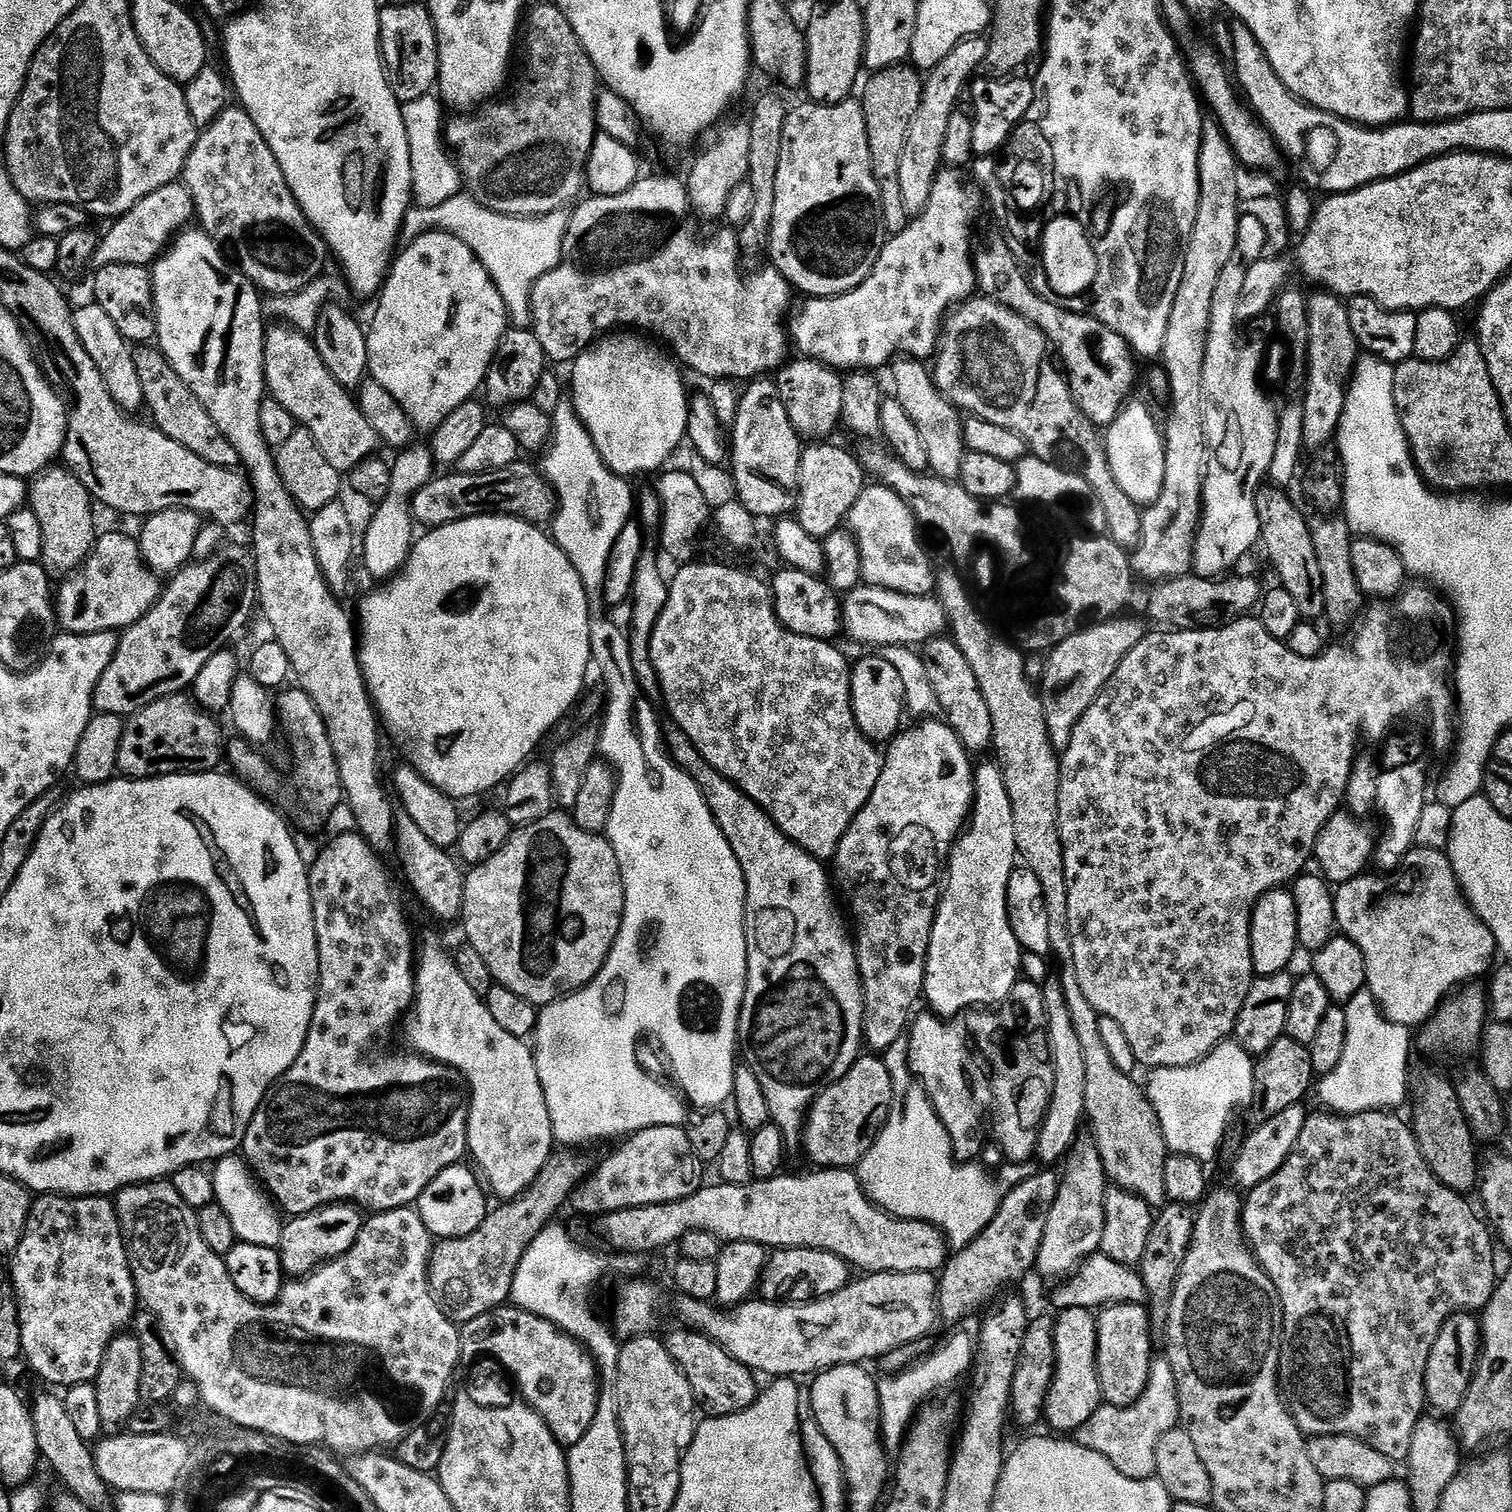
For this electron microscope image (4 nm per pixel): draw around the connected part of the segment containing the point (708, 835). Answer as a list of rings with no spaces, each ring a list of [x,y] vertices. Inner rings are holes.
[[[688,784],[688,788],[680,788],[680,796],[672,796],[672,792],[668,792],[668,788],[664,788],[664,792],[648,792],[648,788],[644,788],[644,792],[639,792],[639,793],[638,793],[638,792],[636,792],[636,788],[626,788],[626,789],[625,789],[625,790],[623,790],[623,791],[622,791],[622,792],[620,792],[620,794],[621,794],[621,797],[622,797],[622,798],[623,798],[623,800],[617,800],[617,802],[616,802],[616,803],[615,803],[615,804],[614,804],[614,810],[613,810],[613,811],[612,811],[612,813],[611,813],[611,814],[610,814],[610,822],[609,822],[609,823],[608,823],[608,831],[607,831],[607,833],[606,833],[606,835],[607,835],[607,837],[608,837],[608,839],[609,839],[609,840],[611,840],[611,842],[612,842],[612,844],[613,844],[613,845],[615,845],[615,847],[616,847],[616,850],[617,850],[617,853],[618,853],[618,855],[619,855],[619,858],[620,858],[620,866],[621,866],[621,869],[622,869],[622,871],[623,871],[623,874],[624,874],[624,923],[623,923],[623,925],[622,925],[622,944],[623,944],[623,940],[624,940],[624,952],[625,952],[625,954],[626,954],[626,955],[628,955],[628,956],[632,956],[632,957],[630,957],[630,958],[629,958],[629,960],[628,960],[628,961],[626,961],[626,962],[625,962],[625,964],[615,964],[615,962],[609,962],[609,963],[607,963],[607,964],[605,964],[605,965],[604,965],[604,969],[603,969],[603,970],[601,970],[601,972],[599,972],[599,974],[598,974],[598,975],[596,975],[596,977],[595,977],[595,978],[593,978],[593,980],[591,980],[591,982],[590,982],[590,983],[589,983],[589,984],[588,984],[588,985],[586,985],[586,986],[585,986],[585,988],[581,988],[581,989],[580,989],[580,991],[578,991],[578,992],[574,992],[574,993],[572,993],[572,995],[571,995],[571,996],[566,996],[566,997],[564,997],[564,999],[562,999],[562,1000],[555,1000],[555,1001],[554,1001],[554,1003],[553,1003],[553,1004],[545,1004],[545,1005],[543,1005],[543,1008],[542,1008],[542,1011],[541,1011],[541,1012],[540,1012],[540,1013],[539,1013],[539,1016],[538,1016],[538,1019],[537,1019],[537,1022],[536,1022],[536,1030],[535,1030],[535,1033],[534,1033],[534,1041],[535,1041],[535,1040],[536,1040],[536,1044],[535,1044],[535,1043],[534,1043],[534,1055],[535,1055],[535,1057],[536,1057],[536,1069],[537,1069],[537,1070],[538,1070],[538,1078],[539,1078],[539,1079],[540,1079],[540,1081],[541,1081],[541,1082],[542,1082],[542,1086],[543,1086],[543,1087],[544,1087],[544,1093],[545,1093],[545,1094],[546,1094],[546,1106],[547,1106],[547,1107],[548,1107],[548,1109],[549,1109],[549,1110],[550,1110],[550,1120],[551,1120],[551,1122],[552,1122],[552,1135],[553,1135],[553,1137],[554,1137],[554,1140],[555,1140],[555,1143],[556,1143],[556,1144],[557,1144],[557,1145],[560,1145],[560,1144],[588,1144],[588,1143],[590,1143],[590,1142],[598,1142],[598,1141],[600,1141],[600,1140],[612,1140],[612,1139],[614,1139],[614,1138],[615,1138],[615,1136],[624,1136],[624,1137],[620,1137],[620,1138],[628,1138],[628,1137],[631,1137],[631,1136],[632,1136],[632,1135],[633,1135],[633,1134],[635,1134],[635,1133],[637,1133],[637,1132],[641,1132],[641,1131],[642,1131],[642,1130],[646,1130],[646,1129],[647,1129],[647,1128],[657,1128],[657,1127],[658,1127],[658,1126],[670,1126],[670,1125],[671,1125],[671,1124],[674,1124],[674,1125],[677,1125],[677,1126],[680,1126],[680,1125],[683,1125],[683,1124],[684,1124],[684,1123],[685,1123],[685,1122],[684,1122],[684,1120],[685,1120],[685,1119],[686,1119],[686,1118],[687,1118],[687,1116],[688,1116],[688,1102],[690,1102],[690,1103],[692,1103],[692,1104],[693,1104],[693,1106],[694,1106],[694,1107],[696,1107],[696,1108],[704,1108],[704,1109],[700,1109],[700,1110],[716,1110],[716,1109],[719,1109],[719,1108],[716,1108],[716,1107],[718,1107],[718,1106],[719,1106],[719,1104],[724,1104],[724,1103],[726,1103],[726,1102],[727,1102],[727,1100],[728,1100],[728,1103],[729,1103],[729,1101],[731,1101],[731,1100],[732,1100],[732,1099],[733,1099],[733,1096],[734,1096],[734,1095],[733,1095],[733,1092],[734,1092],[734,1090],[735,1090],[735,1076],[736,1076],[736,1072],[737,1072],[737,1069],[738,1069],[738,1063],[736,1063],[736,1043],[738,1043],[738,1042],[739,1042],[739,1040],[740,1040],[740,1011],[742,1011],[742,1010],[743,1010],[743,1008],[744,1008],[744,995],[746,995],[746,994],[747,994],[747,992],[748,992],[748,948],[749,948],[749,952],[750,952],[750,936],[749,936],[749,933],[748,933],[748,936],[747,936],[747,934],[746,934],[746,933],[744,933],[744,912],[745,912],[745,916],[746,916],[746,909],[747,909],[747,908],[748,908],[748,907],[749,907],[749,902],[748,902],[748,882],[747,882],[747,879],[746,879],[746,877],[745,877],[745,874],[744,874],[744,866],[743,866],[743,863],[742,863],[742,860],[741,860],[741,857],[740,857],[740,856],[739,856],[739,855],[738,855],[738,852],[737,852],[737,849],[735,849],[735,848],[733,848],[733,847],[732,847],[732,841],[731,841],[731,839],[730,839],[730,837],[729,837],[729,835],[728,835],[728,833],[727,833],[727,832],[725,832],[725,831],[724,831],[724,829],[723,829],[723,828],[721,828],[721,826],[720,826],[720,824],[719,824],[719,822],[717,822],[717,821],[716,821],[716,815],[715,815],[715,814],[714,814],[714,813],[712,813],[712,808],[711,808],[711,806],[710,806],[710,805],[708,805],[708,798],[707,798],[707,796],[705,796],[705,794],[704,794],[704,790],[703,790],[703,789],[702,789],[702,788],[692,788],[692,784]],[[639,801],[640,801],[640,802],[642,802],[642,801],[644,801],[644,803],[646,803],[646,804],[644,804],[644,805],[642,805],[642,806],[641,806],[641,808],[640,808],[640,810],[641,810],[641,812],[642,812],[642,814],[640,814],[640,815],[638,815],[638,816],[636,816],[636,817],[634,817],[634,816],[630,816],[630,815],[628,815],[628,814],[627,814],[627,812],[628,812],[628,811],[630,811],[630,810],[631,810],[631,808],[632,808],[632,805],[634,805],[634,804],[635,804],[635,803],[636,803],[636,804],[638,804],[638,803],[639,803]],[[648,943],[649,943],[649,944],[650,944],[650,948],[648,948],[648,949],[646,949],[646,950],[645,950],[645,952],[644,952],[644,956],[636,956],[636,955],[638,955],[638,954],[639,954],[639,952],[640,952],[640,951],[642,951],[642,950],[643,950],[643,948],[644,948],[644,947],[646,947],[646,946],[647,946],[647,944],[648,944]]]

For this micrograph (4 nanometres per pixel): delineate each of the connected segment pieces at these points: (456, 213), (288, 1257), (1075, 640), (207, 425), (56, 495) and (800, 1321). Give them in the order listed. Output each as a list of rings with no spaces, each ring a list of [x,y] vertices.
[[[448,198],[444,202],[430,208],[419,208],[418,206],[409,209],[406,222],[410,228],[412,225],[415,235],[426,235],[429,232],[440,231],[450,232],[452,236],[458,237],[459,240],[467,240],[468,245],[476,249],[477,256],[483,259],[488,272],[492,274],[492,280],[497,284],[506,286],[508,278],[514,284],[514,280],[518,276],[518,270],[516,270],[518,264],[520,264],[520,274],[524,278],[528,278],[528,280],[533,280],[534,283],[537,283],[548,274],[544,269],[544,264],[550,262],[550,260],[548,260],[548,256],[544,256],[544,248],[546,250],[556,250],[556,248],[565,247],[566,240],[564,238],[568,232],[568,220],[565,214],[565,211],[557,210],[544,216],[510,216],[495,211],[485,203],[482,205],[472,198]]]
[[[350,1204],[328,1205],[308,1215],[289,1219],[280,1235],[278,1251],[287,1275],[305,1277],[311,1275],[329,1259],[336,1259],[349,1252],[357,1241],[364,1221],[357,1207]]]
[[[1118,616],[1102,620],[1086,630],[1079,629],[1051,649],[1050,666],[1058,680],[1060,690],[1056,700],[1056,710],[1049,717],[1049,727],[1057,741],[1065,741],[1072,734],[1076,724],[1110,683],[1116,674],[1120,662],[1144,638],[1146,632],[1142,626],[1136,626],[1132,618]]]
[[[160,358],[152,370],[153,372],[148,376],[149,380],[142,385],[142,391],[147,407],[152,408],[156,426],[180,445],[186,446],[188,450],[206,459],[208,464],[227,468],[235,467],[235,463],[239,463],[240,453],[234,443],[224,436],[208,408],[176,373],[170,373],[169,363],[165,359]]]
[[[53,467],[45,471],[43,475],[35,481],[37,482],[30,490],[30,508],[35,513],[43,528],[43,539],[50,545],[56,544],[52,548],[52,560],[56,564],[61,564],[64,568],[79,569],[93,555],[97,547],[98,531],[96,532],[96,512],[92,509],[94,496],[88,493],[88,488],[72,472],[67,472],[64,468]]]
[[[874,1272],[865,1275],[864,1280],[850,1282],[842,1290],[838,1290],[829,1296],[821,1296],[815,1300],[809,1300],[807,1304],[786,1304],[783,1302],[765,1302],[760,1298],[751,1298],[743,1303],[737,1304],[731,1310],[724,1306],[717,1306],[715,1303],[709,1302],[707,1299],[689,1299],[684,1298],[680,1301],[680,1316],[685,1320],[687,1327],[694,1332],[700,1332],[704,1336],[708,1336],[718,1346],[722,1346],[725,1352],[728,1352],[736,1359],[739,1364],[746,1368],[752,1369],[753,1373],[761,1374],[765,1372],[768,1378],[801,1378],[800,1376],[811,1377],[813,1374],[825,1372],[828,1368],[834,1366],[842,1366],[843,1364],[859,1364],[863,1365],[864,1360],[876,1360],[890,1355],[892,1351],[908,1345],[915,1345],[920,1339],[931,1330],[936,1324],[936,1284],[938,1280],[933,1273],[930,1272]]]

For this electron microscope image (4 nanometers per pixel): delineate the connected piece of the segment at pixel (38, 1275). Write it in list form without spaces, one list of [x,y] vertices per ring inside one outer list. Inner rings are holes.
[[[44,1194],[32,1201],[32,1213],[28,1215],[26,1230],[18,1250],[11,1257],[12,1284],[16,1287],[14,1292],[15,1302],[20,1310],[21,1350],[23,1359],[28,1359],[28,1364],[48,1384],[91,1384],[103,1366],[108,1347],[117,1336],[128,1328],[127,1324],[136,1316],[138,1308],[138,1293],[136,1291],[136,1277],[134,1264],[130,1259],[130,1248],[124,1238],[124,1231],[120,1228],[120,1219],[116,1213],[116,1205],[106,1196],[57,1196]]]

